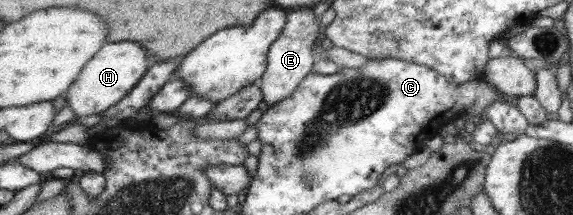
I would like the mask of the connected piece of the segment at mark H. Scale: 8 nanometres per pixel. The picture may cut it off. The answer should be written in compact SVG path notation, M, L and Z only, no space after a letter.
M136 42L106 44L77 74L76 80L69 86L70 90L65 92L67 105L76 118L101 114L120 102L141 81L150 66L149 52L144 52L144 48Z

